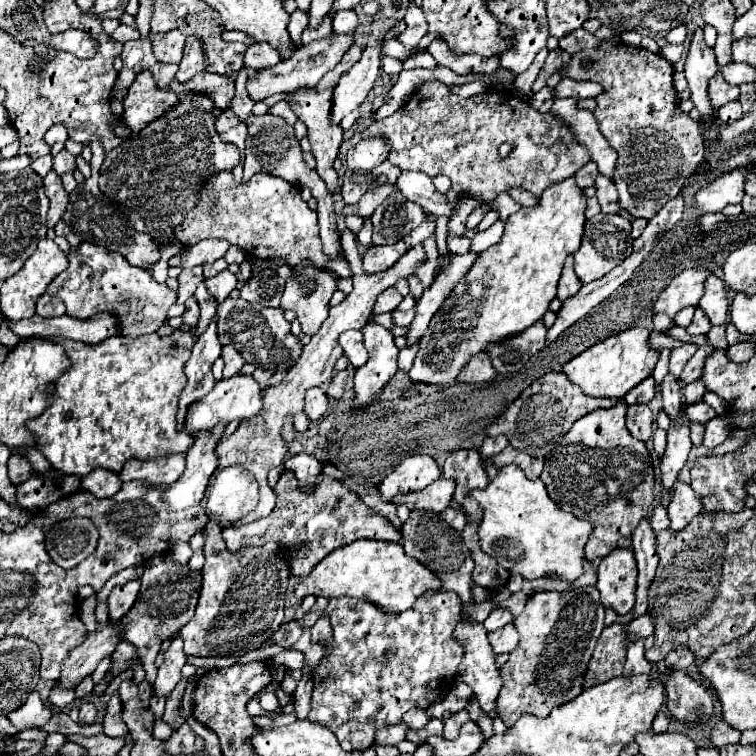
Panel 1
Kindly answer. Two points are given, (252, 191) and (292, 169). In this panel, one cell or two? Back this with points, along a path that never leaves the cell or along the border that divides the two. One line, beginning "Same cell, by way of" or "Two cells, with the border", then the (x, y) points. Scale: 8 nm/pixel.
Two cells, with the border (242, 175), (244, 183), (251, 179), (252, 175), (267, 173), (275, 175), (277, 178), (282, 178), (285, 182), (289, 182), (294, 186), (301, 186)

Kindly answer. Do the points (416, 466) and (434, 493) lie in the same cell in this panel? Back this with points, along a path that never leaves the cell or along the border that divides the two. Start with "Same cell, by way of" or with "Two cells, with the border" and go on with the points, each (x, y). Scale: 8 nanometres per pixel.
Two cells, with the border (391, 501), (398, 494), (408, 494), (417, 490), (423, 490), (431, 482), (442, 477)

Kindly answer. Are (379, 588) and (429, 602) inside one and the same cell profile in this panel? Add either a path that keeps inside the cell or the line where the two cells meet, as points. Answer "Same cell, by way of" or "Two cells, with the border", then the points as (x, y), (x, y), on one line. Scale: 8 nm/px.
Two cells, with the border (329, 599), (341, 596), (365, 599), (385, 612), (399, 613), (408, 610), (419, 599), (419, 596), (427, 592), (427, 590), (440, 589)

